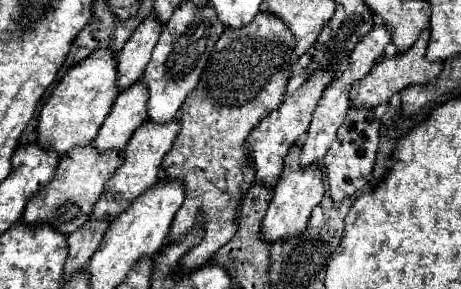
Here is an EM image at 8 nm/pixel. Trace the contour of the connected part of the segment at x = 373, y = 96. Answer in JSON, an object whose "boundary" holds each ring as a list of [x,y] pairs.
{"boundary":[[[424,28],[424,32],[418,36],[418,42],[408,48],[406,52],[394,54],[394,56],[386,56],[382,60],[378,60],[374,64],[374,68],[362,78],[358,80],[352,90],[350,90],[350,102],[352,106],[360,106],[360,108],[376,108],[378,104],[386,104],[390,102],[392,94],[404,90],[410,84],[418,84],[418,82],[430,82],[434,80],[440,70],[442,70],[442,62],[430,62],[426,60],[426,46],[428,46],[428,38],[430,38],[430,28]]]}

